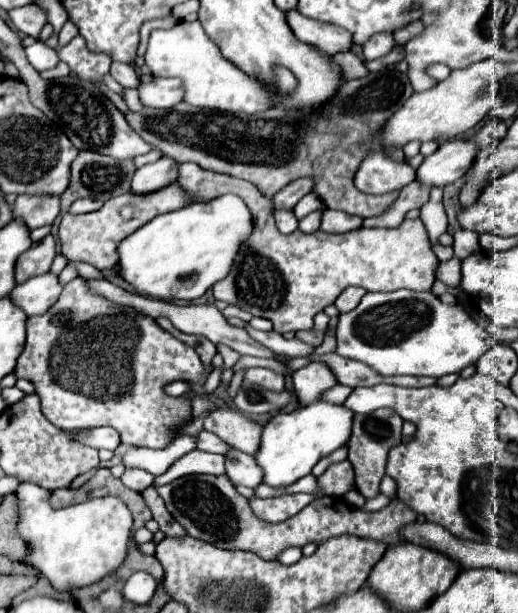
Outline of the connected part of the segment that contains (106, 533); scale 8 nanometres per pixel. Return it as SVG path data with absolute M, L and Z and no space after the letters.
M20 484L16 496L20 500L18 532L32 548L30 564L40 570L56 590L70 592L88 586L122 564L128 550L132 514L116 496L86 500L62 510L54 510L48 504L50 492L36 484Z

